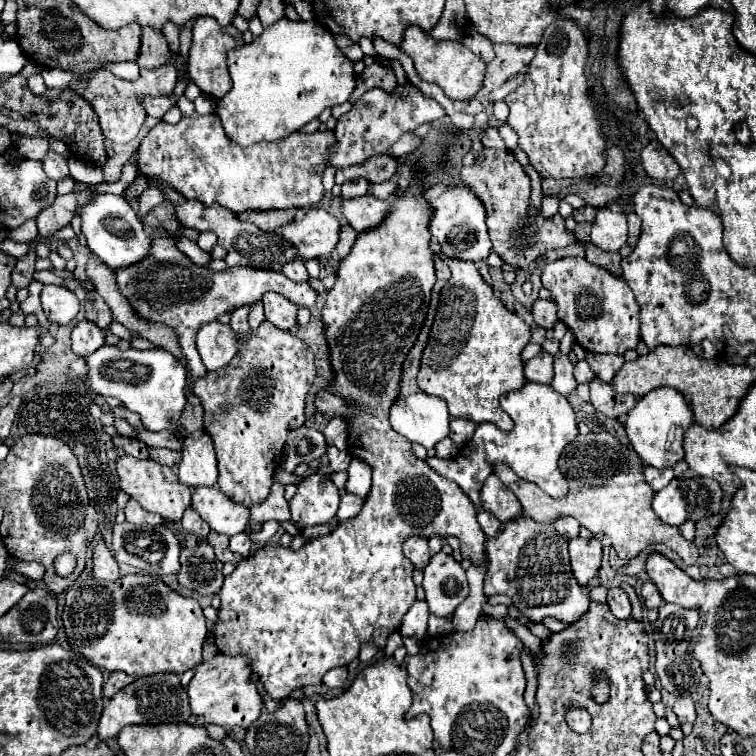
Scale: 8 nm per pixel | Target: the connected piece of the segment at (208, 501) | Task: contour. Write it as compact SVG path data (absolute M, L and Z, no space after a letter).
M196 487L192 495L192 509L210 525L210 529L236 535L248 527L248 507L236 505L216 487Z

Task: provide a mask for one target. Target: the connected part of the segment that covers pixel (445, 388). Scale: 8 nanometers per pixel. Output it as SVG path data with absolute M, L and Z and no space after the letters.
M446 259L452 277L440 291L438 311L430 329L428 345L422 351L418 387L424 393L438 395L448 403L450 417L470 419L474 423L490 421L500 431L510 431L514 423L500 409L500 395L524 385L520 351L530 339L530 325L494 297L492 287L480 277L472 261Z

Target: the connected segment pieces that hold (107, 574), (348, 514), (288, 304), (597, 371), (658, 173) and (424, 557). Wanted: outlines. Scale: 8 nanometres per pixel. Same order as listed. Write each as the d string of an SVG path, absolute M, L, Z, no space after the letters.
M100 541L94 545L94 553L92 553L92 575L100 581L116 581L116 577L120 577L118 571L118 563L112 557L112 551Z
M344 493L344 495L342 495L340 509L338 509L336 517L338 517L340 521L344 521L344 519L352 519L354 515L358 515L358 513L360 513L360 509L362 509L362 507L364 507L364 499L362 499L362 497L352 495L352 493Z
M272 291L264 293L262 303L264 303L266 319L270 323L274 323L276 327L288 331L290 327L296 325L296 311L298 311L298 307L292 305L292 301L282 297L280 293L272 293Z
M588 353L586 355L588 365L592 367L594 375L606 383L612 381L616 369L620 369L620 365L624 363L622 355L598 355L598 353Z
M654 139L642 149L642 165L648 177L656 181L674 181L682 171L676 167L676 161L668 155L668 151Z
M408 537L404 541L404 555L412 561L414 567L424 569L430 561L430 551L428 551L428 541L424 537Z

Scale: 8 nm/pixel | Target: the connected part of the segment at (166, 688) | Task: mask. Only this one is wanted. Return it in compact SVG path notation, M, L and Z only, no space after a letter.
M154 673L146 677L138 677L134 683L120 689L112 699L106 701L102 719L98 725L100 739L112 739L124 725L158 725L158 723L192 723L198 725L198 719L192 715L188 705L186 689L180 683L178 673Z

